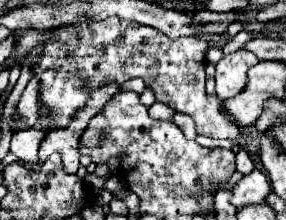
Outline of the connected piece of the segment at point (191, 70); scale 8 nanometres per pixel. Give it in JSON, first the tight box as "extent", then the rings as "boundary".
{"extent":[16,16,240,140],"boundary":[[[110,16],[102,22],[84,20],[48,32],[26,28],[16,44],[16,60],[24,62],[28,52],[38,44],[42,44],[44,50],[34,74],[40,78],[40,104],[48,106],[52,112],[52,128],[66,126],[70,118],[84,108],[92,90],[102,84],[124,84],[130,78],[142,78],[146,86],[154,90],[158,102],[192,116],[198,134],[228,140],[236,140],[240,134],[240,128],[234,126],[226,112],[222,112],[222,102],[204,92],[204,66],[208,52],[208,42],[204,40],[178,38],[176,42],[170,42],[156,28]]]}

